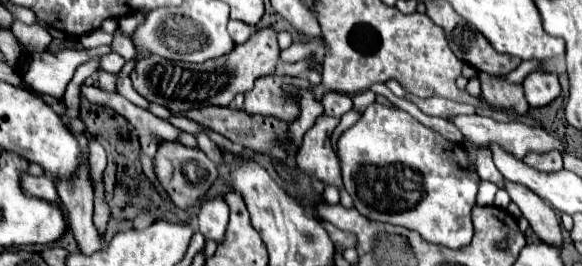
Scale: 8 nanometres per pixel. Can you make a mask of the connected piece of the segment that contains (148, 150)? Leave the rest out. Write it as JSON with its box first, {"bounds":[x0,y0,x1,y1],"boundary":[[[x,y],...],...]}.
{"bounds":[80,85,182,163],"boundary":[[[82,85],[82,87],[80,87],[80,93],[82,93],[88,101],[108,105],[110,109],[114,109],[116,113],[120,113],[122,117],[126,117],[126,119],[132,123],[132,127],[140,131],[142,151],[152,159],[152,163],[154,163],[154,149],[156,149],[156,145],[158,145],[154,137],[162,137],[162,139],[166,139],[166,141],[176,141],[178,135],[182,133],[182,129],[174,127],[172,123],[168,123],[168,121],[164,121],[164,119],[158,119],[156,115],[152,115],[152,113],[146,111],[146,109],[136,107],[136,105],[130,103],[126,97],[122,97],[118,91],[106,93],[106,91],[100,91],[98,87]]]}

